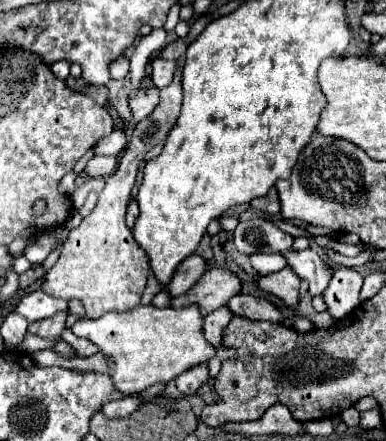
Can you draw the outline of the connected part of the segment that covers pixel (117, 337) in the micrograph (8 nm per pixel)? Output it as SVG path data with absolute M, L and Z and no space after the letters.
M153 304L149 306L135 306L129 312L109 312L97 320L81 320L73 324L73 332L81 338L91 340L95 346L99 346L107 356L115 360L115 364L109 368L109 376L113 378L113 384L123 394L139 394L153 384L169 382L177 378L187 368L193 368L197 364L207 364L211 358L217 360L229 360L235 356L233 348L219 346L213 348L203 334L203 314L199 312L199 306L187 306L187 308L157 308Z

